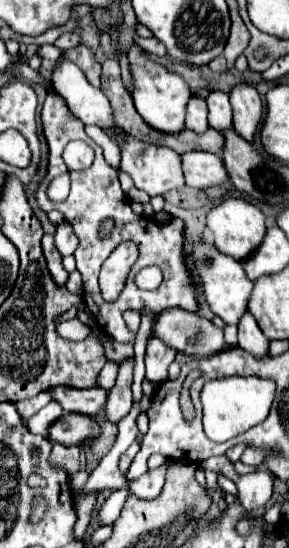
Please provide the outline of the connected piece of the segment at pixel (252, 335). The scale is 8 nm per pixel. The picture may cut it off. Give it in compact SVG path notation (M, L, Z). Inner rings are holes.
M249 312L239 322L239 348L243 348L259 360L265 358L269 350L269 338L265 338L265 334L261 332L261 328Z

